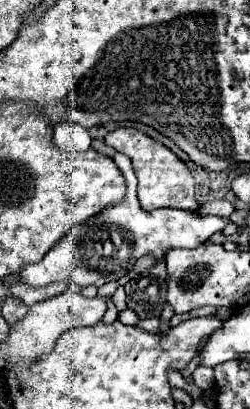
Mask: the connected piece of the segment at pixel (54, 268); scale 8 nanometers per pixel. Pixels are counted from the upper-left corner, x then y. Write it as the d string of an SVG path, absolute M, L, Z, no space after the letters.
M115 153L113 161L123 171L127 179L127 197L121 205L115 205L113 209L107 209L99 213L99 217L93 217L93 221L87 221L85 225L77 225L73 233L67 233L61 243L57 243L41 263L27 265L19 271L19 281L33 285L33 287L45 287L49 283L71 279L79 287L95 285L101 287L109 281L119 281L127 271L133 267L133 263L153 253L157 259L163 257L165 251L175 247L195 249L197 245L205 243L213 233L223 231L227 219L223 217L201 217L191 211L163 207L155 211L145 211L137 199L137 177L131 167L131 159L123 153Z

